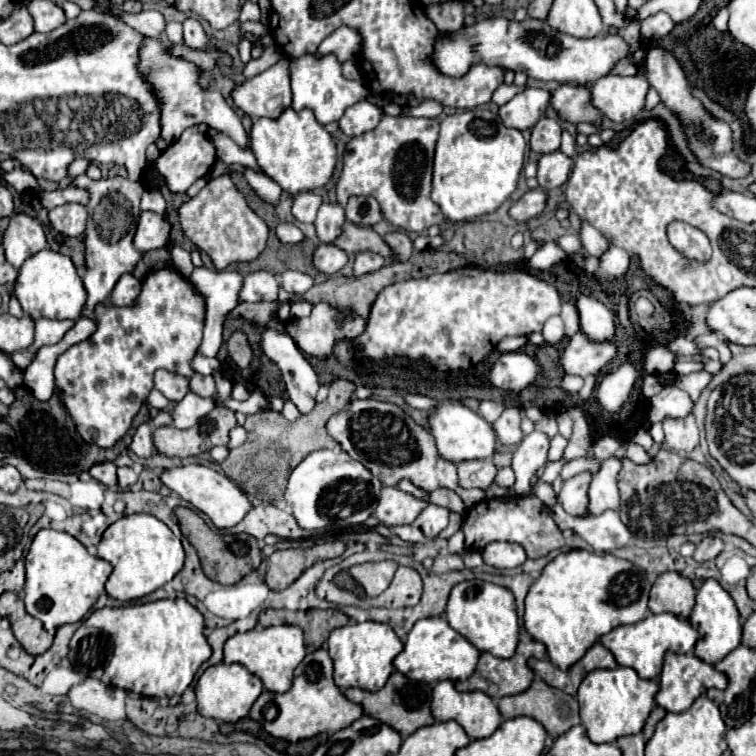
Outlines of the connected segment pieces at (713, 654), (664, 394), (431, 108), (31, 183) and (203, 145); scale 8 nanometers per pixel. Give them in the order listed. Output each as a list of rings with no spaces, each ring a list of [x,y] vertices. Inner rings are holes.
[[[708,578],[698,594],[696,594],[696,606],[690,614],[690,624],[698,630],[700,640],[694,648],[694,654],[708,662],[708,664],[716,664],[720,662],[724,656],[728,656],[734,648],[740,646],[740,638],[742,638],[742,624],[740,624],[740,614],[738,608],[734,604],[734,598],[720,586],[718,580]]]
[[[664,386],[660,394],[650,400],[650,422],[660,422],[664,418],[682,418],[692,410],[692,400],[688,392],[678,386]]]
[[[426,100],[420,106],[410,108],[410,114],[412,116],[422,116],[422,118],[438,118],[442,114],[442,110],[444,110],[444,104],[436,102],[436,100]]]
[[[14,168],[11,172],[4,171],[4,181],[8,185],[14,186],[18,192],[38,190],[38,180],[30,172],[24,172],[20,168]]]
[[[192,126],[160,154],[156,170],[164,176],[172,194],[184,194],[194,180],[208,174],[214,162],[214,146],[208,144],[208,136]]]

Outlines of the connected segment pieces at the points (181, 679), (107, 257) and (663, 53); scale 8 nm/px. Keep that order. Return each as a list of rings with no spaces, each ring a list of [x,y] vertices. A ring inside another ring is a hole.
[[[184,598],[94,610],[72,636],[70,652],[78,652],[78,640],[86,648],[90,632],[106,636],[106,664],[98,668],[98,680],[138,696],[170,698],[182,694],[194,680],[196,670],[212,656],[204,636],[204,616]]]
[[[88,176],[74,178],[76,188],[86,188],[92,194],[92,200],[88,204],[90,222],[88,222],[88,238],[86,238],[86,262],[88,268],[82,274],[82,282],[86,288],[86,306],[82,308],[84,318],[94,318],[98,304],[110,304],[110,294],[122,276],[122,272],[128,272],[134,268],[134,264],[142,258],[142,252],[138,252],[132,246],[132,236],[136,228],[136,220],[140,214],[140,198],[144,188],[138,182],[132,182],[128,178],[104,178],[104,180],[90,180]]]
[[[650,48],[648,54],[646,54],[646,72],[644,72],[646,80],[650,82],[652,88],[658,90],[660,94],[660,100],[676,110],[682,118],[682,126],[684,126],[684,132],[688,134],[688,140],[690,140],[690,148],[696,152],[696,156],[700,158],[700,162],[704,166],[710,166],[714,170],[718,170],[720,174],[724,176],[730,176],[730,178],[742,178],[748,174],[750,166],[740,162],[734,152],[732,152],[732,132],[730,132],[730,126],[726,122],[720,122],[720,120],[714,120],[706,110],[704,106],[694,98],[690,96],[690,90],[688,90],[688,80],[678,64],[678,60],[664,48]]]

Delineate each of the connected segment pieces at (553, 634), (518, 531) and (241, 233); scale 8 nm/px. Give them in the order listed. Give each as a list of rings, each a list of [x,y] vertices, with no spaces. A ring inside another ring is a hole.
[[[570,550],[558,554],[530,586],[524,626],[534,640],[546,646],[550,662],[560,670],[568,670],[598,642],[600,636],[616,626],[644,620],[648,614],[650,588],[652,584],[646,572],[628,560],[606,552]]]
[[[534,494],[512,496],[506,500],[492,498],[492,502],[488,502],[486,508],[484,506],[470,508],[464,516],[462,532],[466,536],[468,550],[482,550],[490,542],[504,540],[504,542],[516,542],[524,546],[528,558],[542,558],[552,550],[564,546],[564,536],[552,518],[552,510],[546,504],[542,504]]]
[[[228,174],[210,180],[196,198],[190,198],[180,206],[178,214],[186,238],[192,240],[198,250],[206,252],[218,270],[224,270],[234,262],[256,260],[268,240],[266,222],[248,208],[244,194],[232,184]]]

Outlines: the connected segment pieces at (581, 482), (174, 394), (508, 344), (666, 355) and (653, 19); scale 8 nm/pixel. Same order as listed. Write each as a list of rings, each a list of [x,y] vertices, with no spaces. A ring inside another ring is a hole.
[[[582,474],[576,478],[570,478],[564,482],[560,494],[558,494],[558,502],[560,506],[570,514],[570,516],[584,516],[586,508],[588,508],[588,484],[590,484],[590,476]]]
[[[158,370],[154,374],[154,388],[158,388],[168,400],[180,402],[190,392],[190,380],[188,376],[182,376],[176,372]]]
[[[508,336],[508,338],[504,338],[496,348],[498,348],[500,352],[516,352],[516,350],[522,350],[526,342],[528,342],[526,336]]]
[[[650,348],[646,359],[644,358],[644,366],[648,374],[662,374],[662,372],[670,372],[674,366],[676,356],[666,350],[666,348]]]
[[[658,12],[642,22],[642,36],[650,38],[650,40],[658,40],[658,38],[670,34],[672,28],[674,28],[674,22],[670,20],[670,16],[666,12]]]

